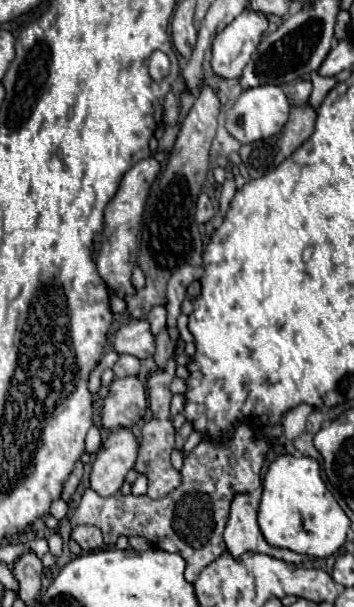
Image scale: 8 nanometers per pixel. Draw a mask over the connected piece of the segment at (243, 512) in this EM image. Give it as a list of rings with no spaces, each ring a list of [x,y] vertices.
[[[238,493],[238,497],[234,497],[234,501],[230,503],[230,517],[224,529],[224,541],[234,557],[240,557],[244,551],[258,551],[288,563],[310,561],[310,557],[306,555],[268,545],[258,527],[256,513],[258,513],[258,499],[254,499],[250,493]]]

